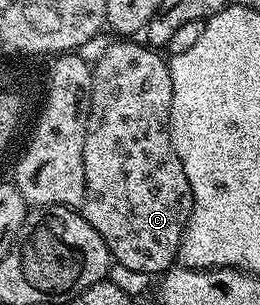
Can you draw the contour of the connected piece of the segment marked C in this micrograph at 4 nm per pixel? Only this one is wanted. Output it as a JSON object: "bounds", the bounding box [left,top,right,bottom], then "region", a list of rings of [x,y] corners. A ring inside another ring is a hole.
{"bounds":[82,40,192,276],"region":[[[116,40],[113,46],[105,48],[104,55],[92,66],[92,101],[88,103],[88,127],[84,137],[84,205],[82,213],[84,219],[90,224],[90,228],[94,228],[94,232],[98,232],[98,236],[102,236],[111,261],[115,265],[125,266],[134,272],[142,272],[149,276],[160,276],[173,269],[174,263],[177,261],[180,241],[192,215],[192,189],[190,180],[186,180],[182,160],[178,160],[178,152],[174,152],[170,132],[170,104],[172,103],[170,65],[163,53],[157,52],[143,41],[140,41],[141,43],[136,41],[140,40]]]}

